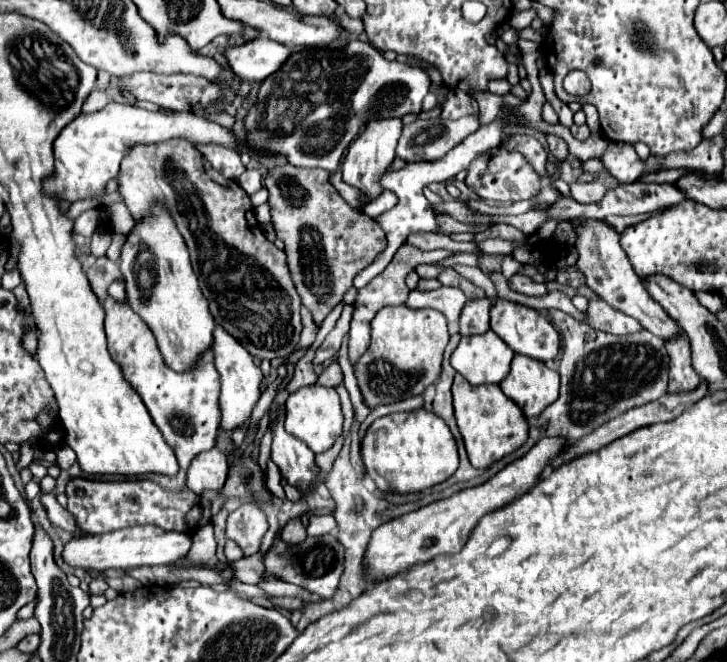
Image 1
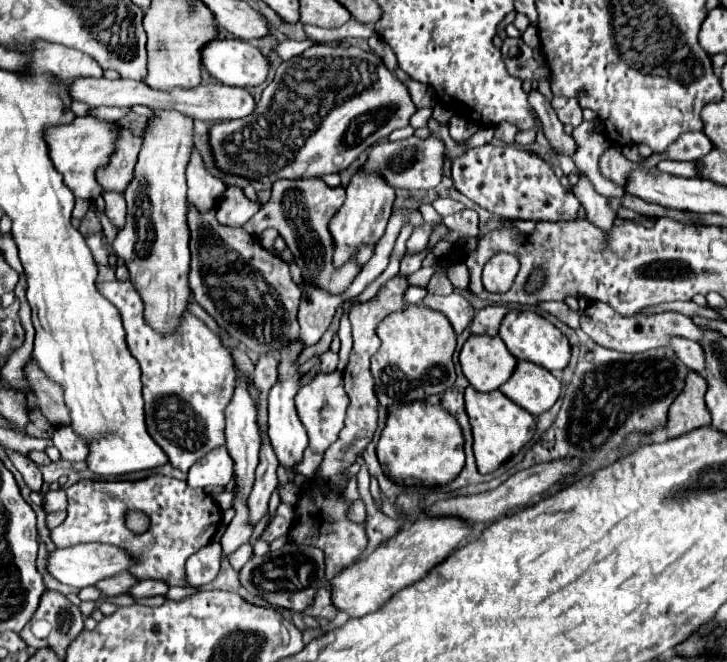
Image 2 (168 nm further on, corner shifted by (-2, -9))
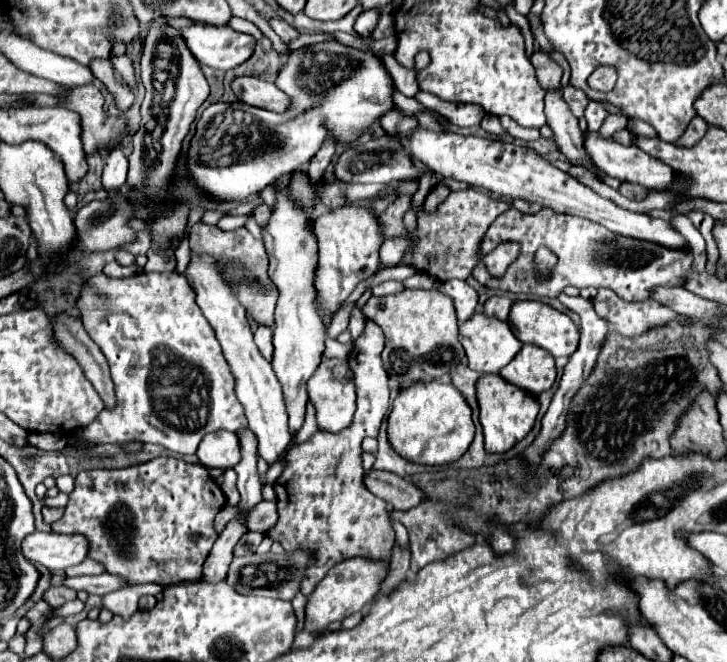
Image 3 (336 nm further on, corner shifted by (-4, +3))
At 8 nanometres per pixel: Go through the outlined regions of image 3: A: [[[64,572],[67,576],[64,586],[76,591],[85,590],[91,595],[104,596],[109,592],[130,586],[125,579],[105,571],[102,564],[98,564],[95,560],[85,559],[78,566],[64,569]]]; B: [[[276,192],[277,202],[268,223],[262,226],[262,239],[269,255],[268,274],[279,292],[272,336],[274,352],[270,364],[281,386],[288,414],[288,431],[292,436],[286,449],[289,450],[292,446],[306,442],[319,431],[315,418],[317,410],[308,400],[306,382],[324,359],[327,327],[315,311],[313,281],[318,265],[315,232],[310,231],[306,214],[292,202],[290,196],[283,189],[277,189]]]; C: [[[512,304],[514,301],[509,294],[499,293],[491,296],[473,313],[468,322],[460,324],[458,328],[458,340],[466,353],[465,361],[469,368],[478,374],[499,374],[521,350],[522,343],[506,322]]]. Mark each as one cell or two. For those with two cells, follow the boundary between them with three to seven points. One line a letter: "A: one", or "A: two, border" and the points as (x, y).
A: two, border (106, 571), (92, 575), (67, 577)
B: two, border (308, 400), (304, 406), (303, 422), (293, 437)
C: two, border (480, 309), (487, 315), (493, 315), (505, 321)

